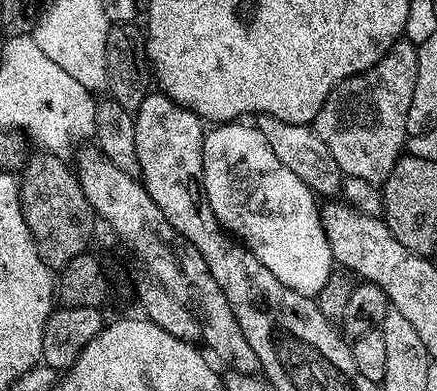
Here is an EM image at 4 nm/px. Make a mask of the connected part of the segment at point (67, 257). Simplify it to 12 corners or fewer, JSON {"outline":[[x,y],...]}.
{"outline":[[51,155],[20,178],[21,214],[43,263],[90,248],[95,214]]}

